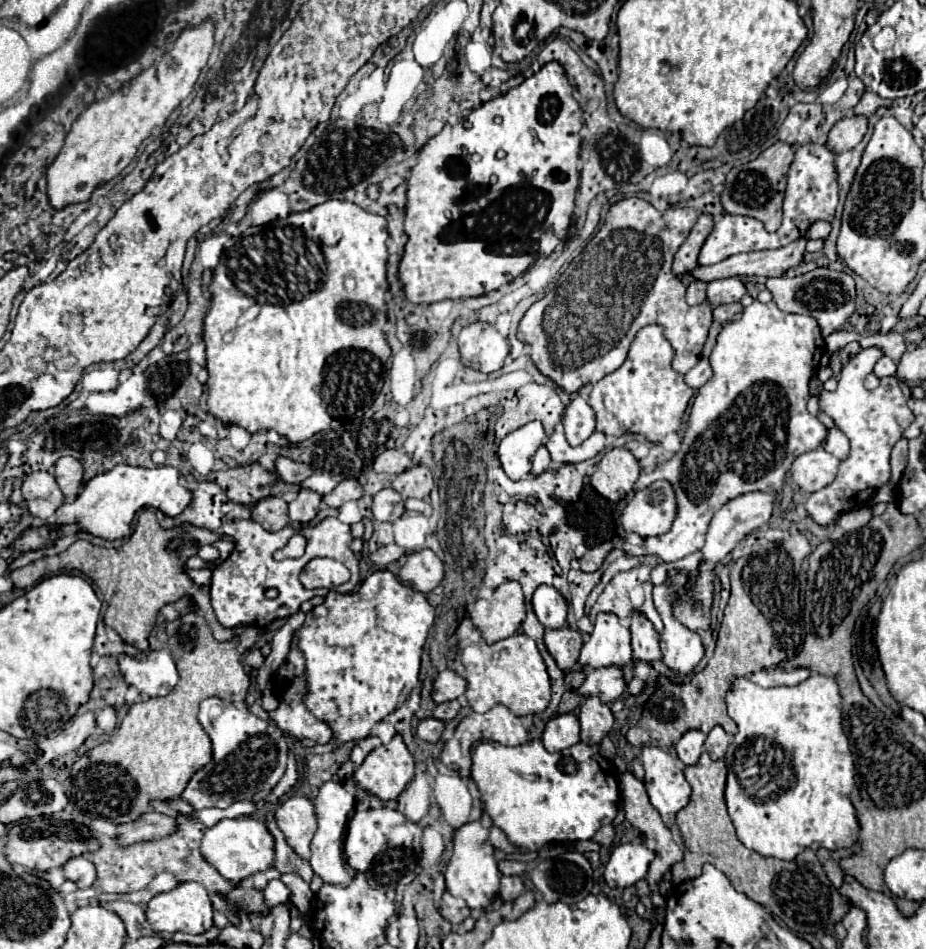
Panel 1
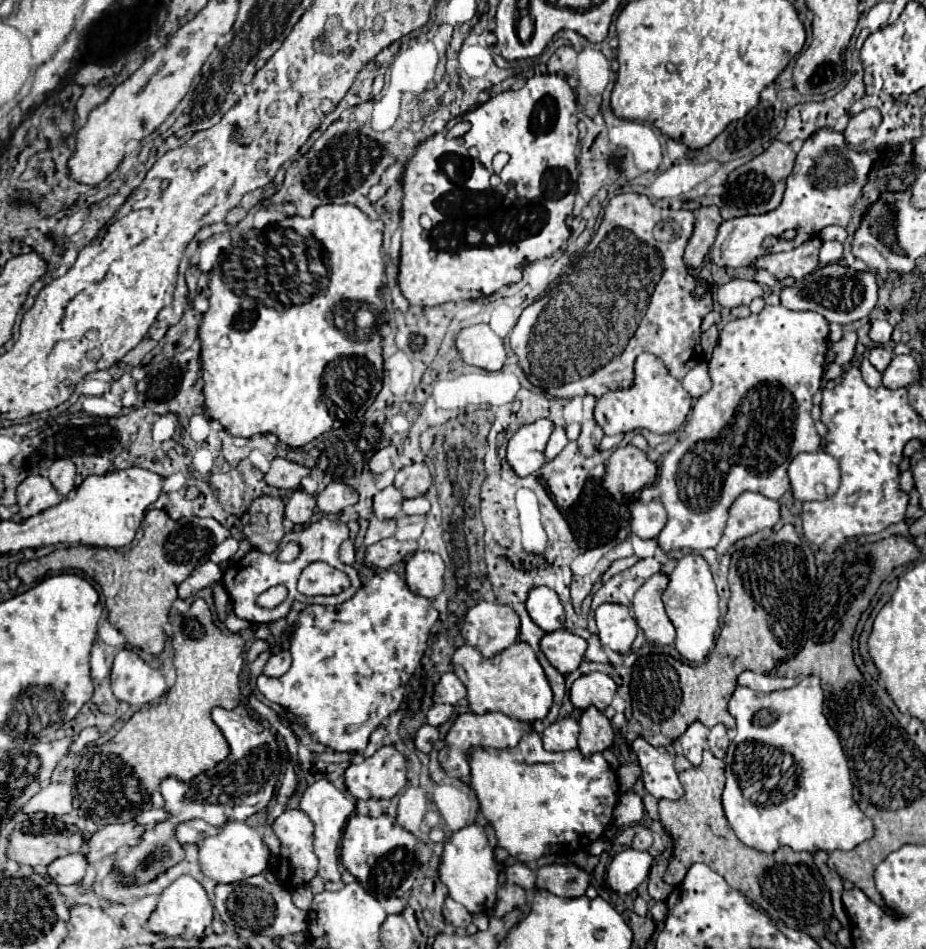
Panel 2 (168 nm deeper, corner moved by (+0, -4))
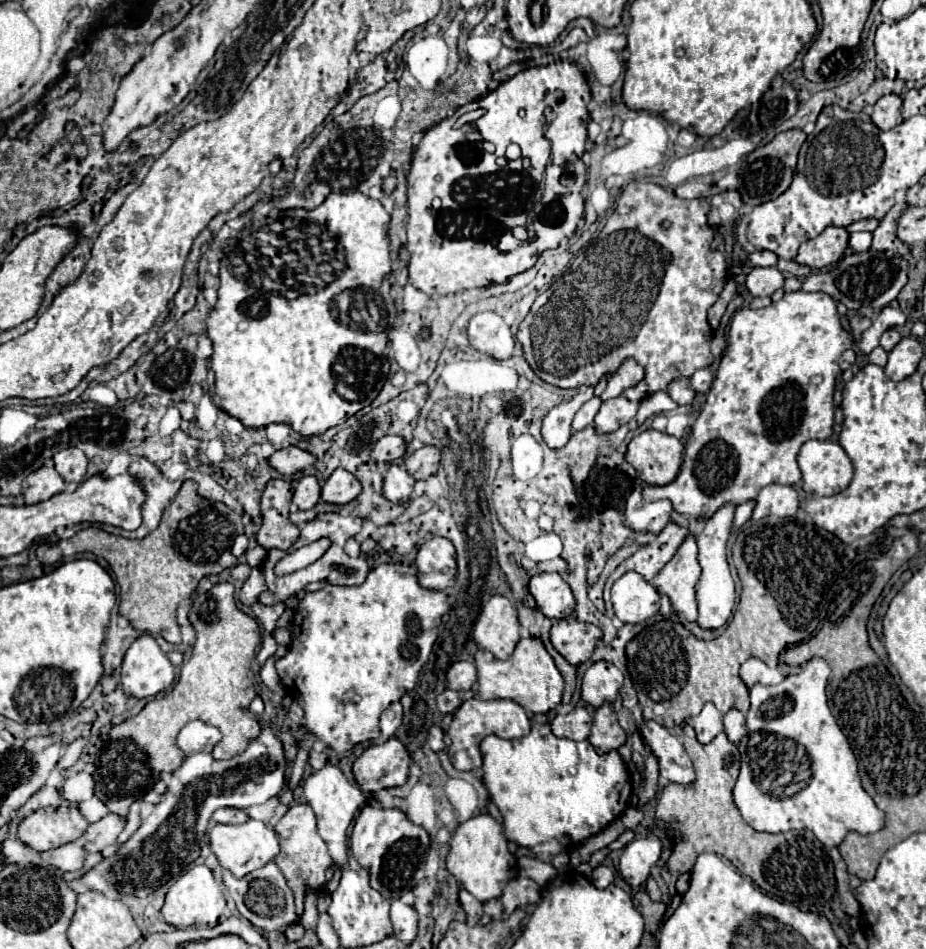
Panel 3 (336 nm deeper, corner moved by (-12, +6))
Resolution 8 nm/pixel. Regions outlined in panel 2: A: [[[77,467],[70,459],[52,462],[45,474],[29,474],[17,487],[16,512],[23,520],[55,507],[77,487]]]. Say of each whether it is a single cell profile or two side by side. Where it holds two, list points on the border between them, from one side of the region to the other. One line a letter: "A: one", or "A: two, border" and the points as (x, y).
A: two, border (45, 474), (52, 486), (62, 498)

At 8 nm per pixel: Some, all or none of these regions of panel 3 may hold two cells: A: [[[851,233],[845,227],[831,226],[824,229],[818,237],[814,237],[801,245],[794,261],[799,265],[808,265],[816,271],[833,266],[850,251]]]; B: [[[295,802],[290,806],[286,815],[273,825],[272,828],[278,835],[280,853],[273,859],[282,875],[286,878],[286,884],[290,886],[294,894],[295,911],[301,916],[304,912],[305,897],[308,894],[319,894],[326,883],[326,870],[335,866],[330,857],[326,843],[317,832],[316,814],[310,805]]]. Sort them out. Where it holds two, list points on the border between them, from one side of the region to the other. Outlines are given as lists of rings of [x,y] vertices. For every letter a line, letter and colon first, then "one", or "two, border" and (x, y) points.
A: one
B: one

